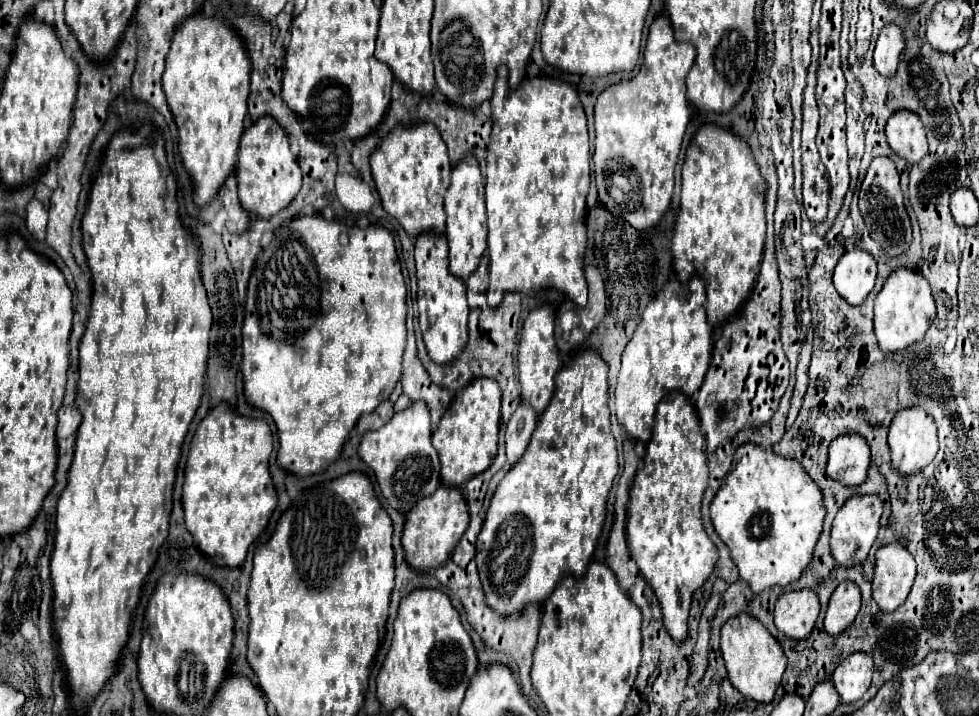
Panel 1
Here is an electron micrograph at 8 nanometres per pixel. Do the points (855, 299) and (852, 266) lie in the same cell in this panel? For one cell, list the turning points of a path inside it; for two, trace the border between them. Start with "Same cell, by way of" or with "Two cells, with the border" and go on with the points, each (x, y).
Same cell, by way of (855, 286)

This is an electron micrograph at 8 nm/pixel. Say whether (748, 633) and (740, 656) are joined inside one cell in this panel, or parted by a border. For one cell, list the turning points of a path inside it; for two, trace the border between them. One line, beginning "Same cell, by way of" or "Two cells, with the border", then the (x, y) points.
Same cell, by way of (745, 645)

